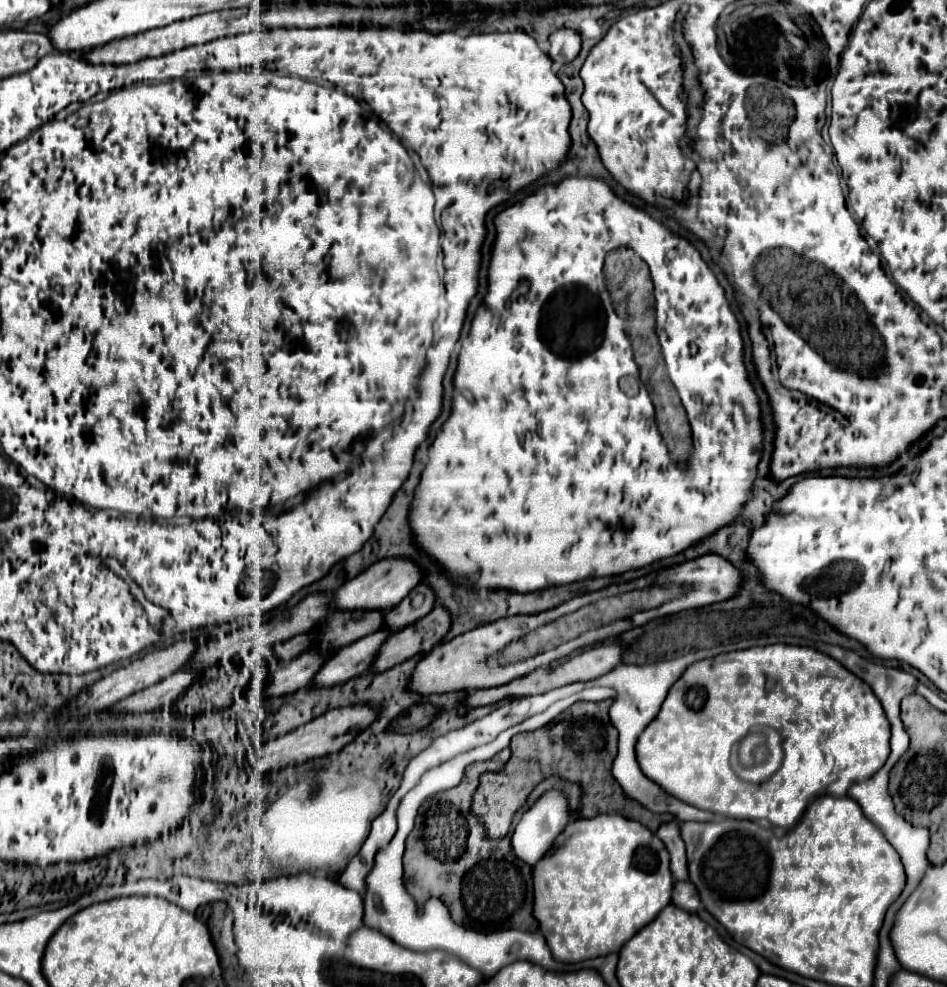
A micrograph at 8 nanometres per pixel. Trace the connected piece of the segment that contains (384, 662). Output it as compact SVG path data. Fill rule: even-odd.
M437 605L429 615L403 627L385 641L373 665L373 671L387 671L413 655L429 653L429 649L437 645L449 629L451 629L451 613L447 613L443 605Z

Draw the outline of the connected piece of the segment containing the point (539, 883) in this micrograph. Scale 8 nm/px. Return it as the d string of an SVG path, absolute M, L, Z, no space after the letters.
M597 815L593 819L577 819L567 827L557 845L535 865L533 887L533 915L539 921L553 957L577 963L623 947L643 925L653 921L661 909L671 903L673 877L665 845L661 845L645 825L621 815Z

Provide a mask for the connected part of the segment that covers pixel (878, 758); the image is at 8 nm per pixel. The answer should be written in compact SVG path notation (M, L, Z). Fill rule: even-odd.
M767 645L731 651L693 663L669 689L659 715L637 741L641 771L673 797L725 817L757 821L767 819L775 827L793 827L809 801L823 793L841 775L863 781L875 775L889 755L889 721L871 687L847 671L841 663L811 647ZM751 727L773 727L781 733L783 763L765 783L755 785L737 777L731 769L731 749Z

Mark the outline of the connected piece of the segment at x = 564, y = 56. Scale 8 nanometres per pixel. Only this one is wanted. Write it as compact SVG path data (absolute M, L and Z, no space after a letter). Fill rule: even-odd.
M557 29L549 37L549 57L555 65L573 61L581 51L581 35L575 29Z

